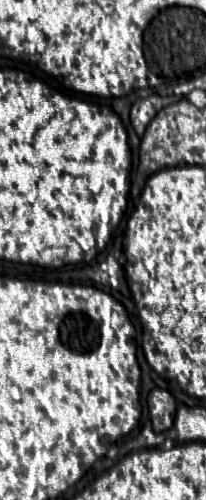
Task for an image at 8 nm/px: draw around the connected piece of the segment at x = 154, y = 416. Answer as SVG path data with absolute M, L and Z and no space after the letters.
M164 389L150 391L148 407L150 407L150 419L156 433L164 433L172 429L174 415L176 415L176 401L168 391Z

